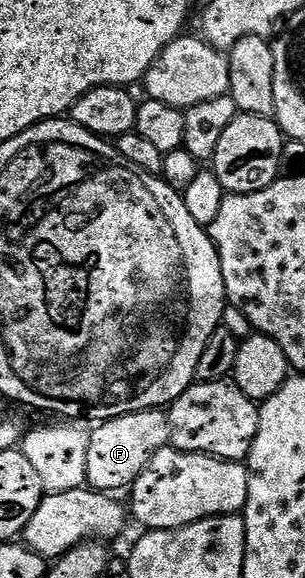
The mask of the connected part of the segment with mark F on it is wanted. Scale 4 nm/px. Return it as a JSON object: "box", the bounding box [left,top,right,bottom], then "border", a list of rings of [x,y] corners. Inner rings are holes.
{"box":[86,408,170,492],"border":[[[162,408],[141,410],[95,425],[89,435],[86,486],[99,492],[125,491],[148,468],[152,456],[170,446],[170,416]]]}

